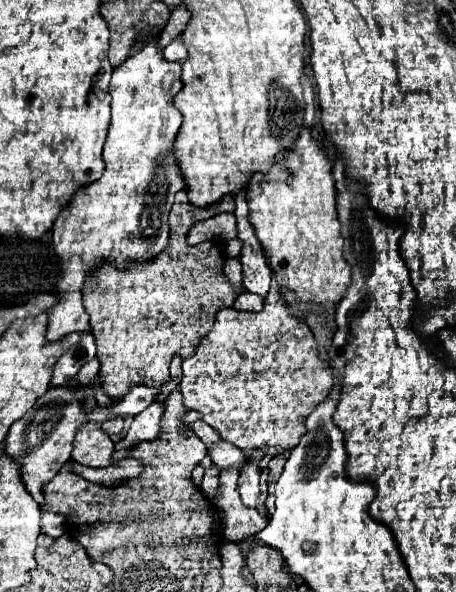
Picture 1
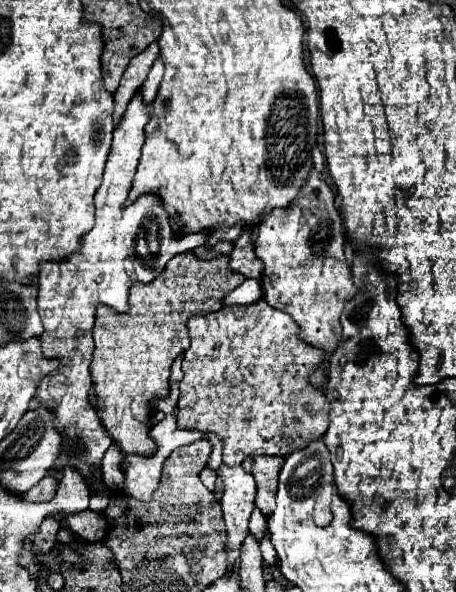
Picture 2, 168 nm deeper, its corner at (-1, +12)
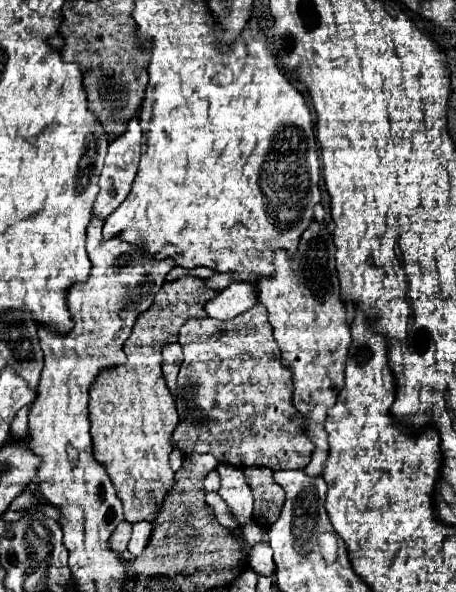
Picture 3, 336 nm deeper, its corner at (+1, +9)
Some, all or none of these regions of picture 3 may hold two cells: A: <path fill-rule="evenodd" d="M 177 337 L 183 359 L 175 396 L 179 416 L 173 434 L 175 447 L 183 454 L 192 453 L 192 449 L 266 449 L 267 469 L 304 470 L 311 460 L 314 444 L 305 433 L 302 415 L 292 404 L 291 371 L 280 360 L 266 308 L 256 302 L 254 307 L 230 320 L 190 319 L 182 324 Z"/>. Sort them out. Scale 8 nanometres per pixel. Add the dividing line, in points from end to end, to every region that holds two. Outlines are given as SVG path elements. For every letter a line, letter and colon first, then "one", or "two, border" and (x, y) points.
A: one

